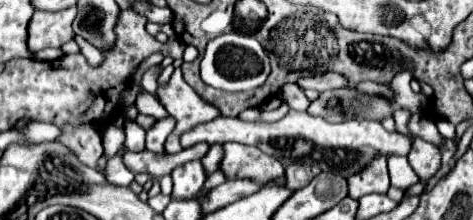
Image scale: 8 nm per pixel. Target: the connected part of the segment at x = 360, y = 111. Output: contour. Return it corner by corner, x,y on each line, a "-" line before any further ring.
339,88
323,92
315,102
311,102
307,112
323,116
331,122
343,122
347,118
381,120
393,114
393,104
383,104
383,100
367,100
367,94
355,92
353,88

